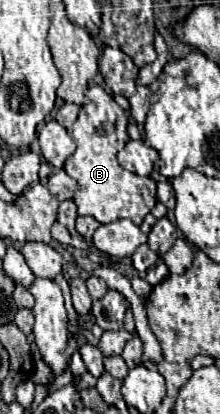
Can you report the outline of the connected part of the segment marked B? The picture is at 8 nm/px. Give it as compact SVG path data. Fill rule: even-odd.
M91 86L87 104L83 104L77 122L72 126L77 150L65 162L65 172L77 180L79 188L73 196L79 216L93 216L101 224L129 218L141 226L143 218L153 210L157 198L155 182L147 176L137 176L117 162L117 152L127 144L127 116L123 108L101 86Z

